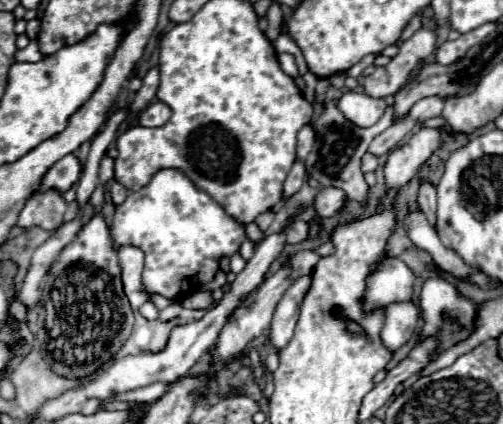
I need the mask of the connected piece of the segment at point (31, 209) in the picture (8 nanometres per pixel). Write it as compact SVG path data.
M45 192L45 194L35 194L31 200L27 200L25 208L19 214L17 226L19 228L29 228L29 226L39 226L43 230L57 230L63 224L63 214L67 210L67 202L59 192Z

